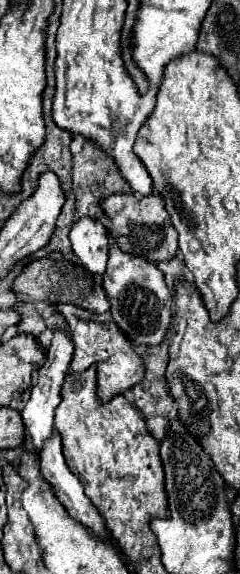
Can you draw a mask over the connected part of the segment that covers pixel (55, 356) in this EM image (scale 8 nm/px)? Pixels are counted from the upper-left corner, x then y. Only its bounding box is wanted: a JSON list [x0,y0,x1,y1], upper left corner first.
[22,330,74,450]

